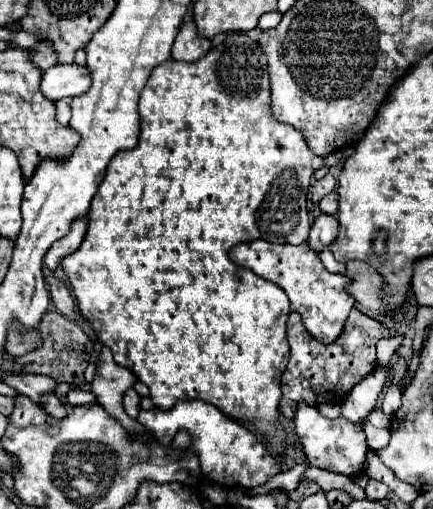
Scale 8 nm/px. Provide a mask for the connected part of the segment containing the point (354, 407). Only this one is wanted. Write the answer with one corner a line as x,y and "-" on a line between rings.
387,365
375,367
367,379
363,379
361,383
357,383
349,391
349,395
341,403
341,415
345,419
353,421
353,423
365,419
375,409
379,393
387,385
389,377
391,377
391,369

